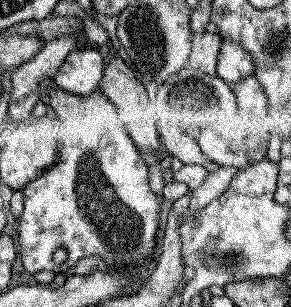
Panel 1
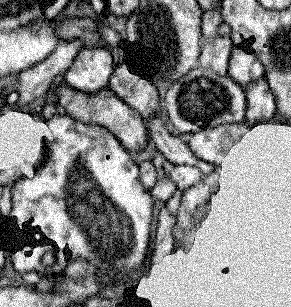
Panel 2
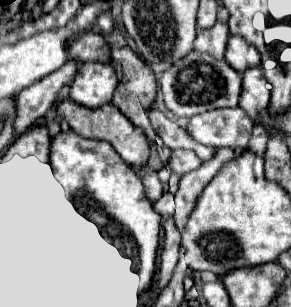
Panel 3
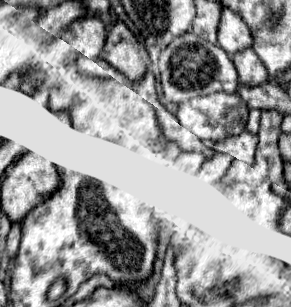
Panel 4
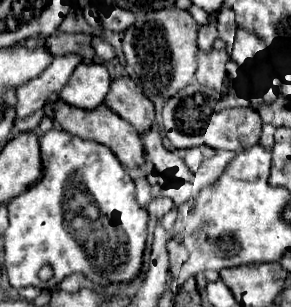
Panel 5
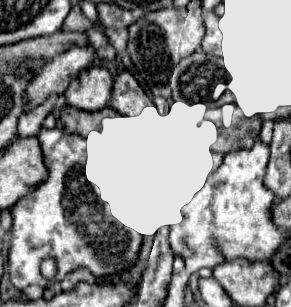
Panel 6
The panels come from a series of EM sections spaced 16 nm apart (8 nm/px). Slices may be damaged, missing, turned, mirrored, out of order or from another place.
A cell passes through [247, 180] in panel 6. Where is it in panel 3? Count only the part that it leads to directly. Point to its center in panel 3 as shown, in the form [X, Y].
[241, 220]

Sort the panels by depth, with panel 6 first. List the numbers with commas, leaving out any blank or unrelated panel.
6, 4, 1, 5, 2, 3

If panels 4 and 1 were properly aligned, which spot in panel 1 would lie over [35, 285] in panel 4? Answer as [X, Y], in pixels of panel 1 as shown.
[42, 242]

